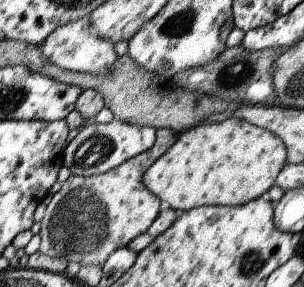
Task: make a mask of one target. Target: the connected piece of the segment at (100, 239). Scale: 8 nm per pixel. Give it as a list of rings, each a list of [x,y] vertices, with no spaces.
[[[160,127],[156,136],[154,145],[146,153],[110,171],[88,177],[71,174],[46,206],[41,220],[39,251],[48,257],[76,261],[81,266],[102,268],[114,251],[126,248],[134,237],[148,231],[160,213],[161,200],[144,185],[144,173],[172,147],[178,135]]]

